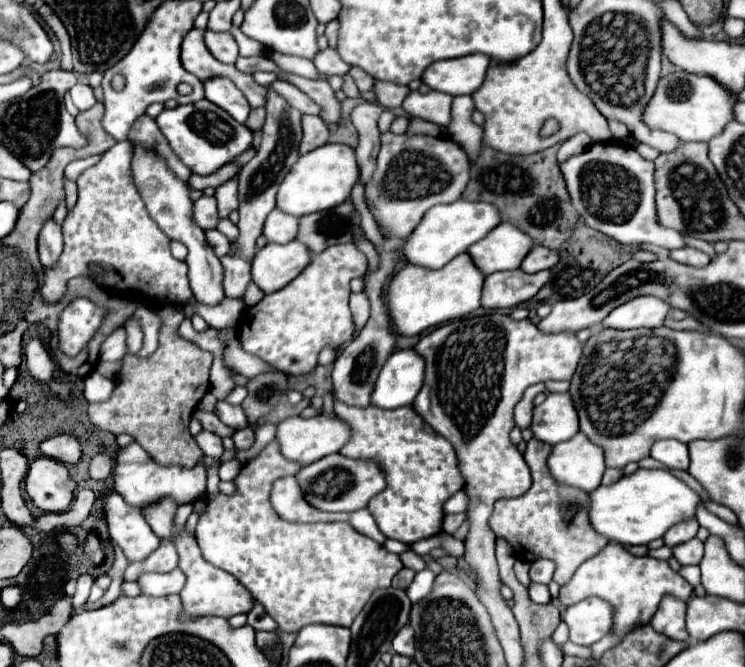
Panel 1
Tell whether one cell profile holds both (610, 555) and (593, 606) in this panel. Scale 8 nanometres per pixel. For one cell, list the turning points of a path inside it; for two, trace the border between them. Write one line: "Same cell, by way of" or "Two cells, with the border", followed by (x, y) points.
Two cells, with the border (567, 608), (588, 597), (601, 597), (604, 601), (614, 606), (614, 628), (612, 633)

